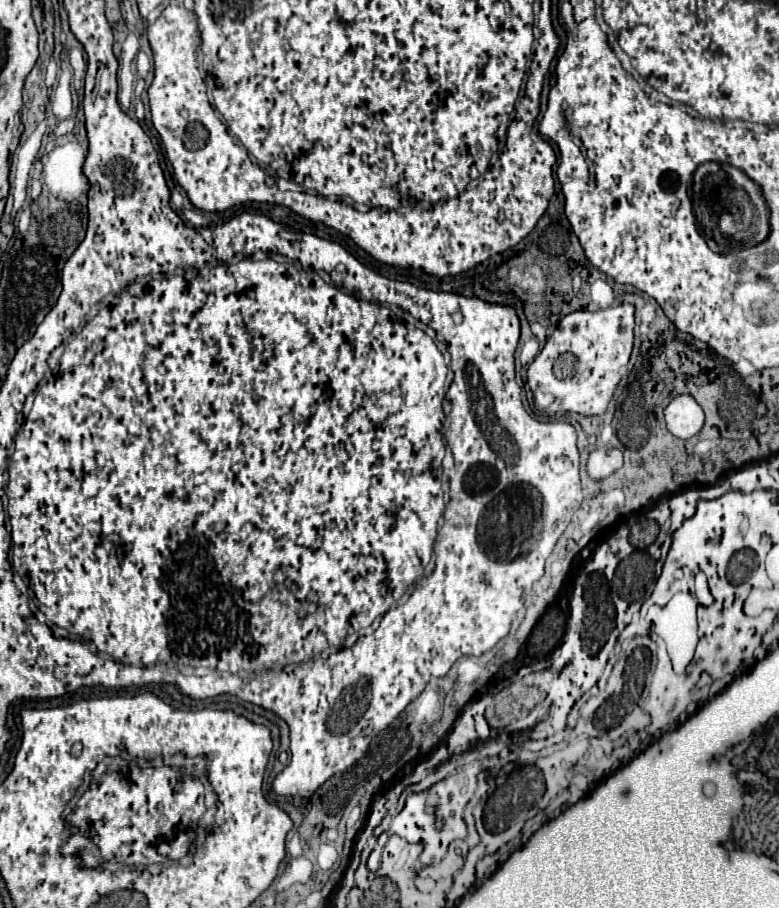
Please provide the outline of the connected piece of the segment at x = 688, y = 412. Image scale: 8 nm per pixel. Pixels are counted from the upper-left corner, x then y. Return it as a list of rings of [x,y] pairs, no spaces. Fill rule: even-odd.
[[[687,394],[677,396],[665,408],[665,420],[667,420],[667,430],[681,440],[689,440],[697,436],[705,424],[701,406]]]

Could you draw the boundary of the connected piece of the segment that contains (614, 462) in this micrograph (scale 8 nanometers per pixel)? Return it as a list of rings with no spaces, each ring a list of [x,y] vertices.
[[[597,448],[587,460],[587,474],[591,480],[605,480],[623,466],[623,454],[617,448]]]

